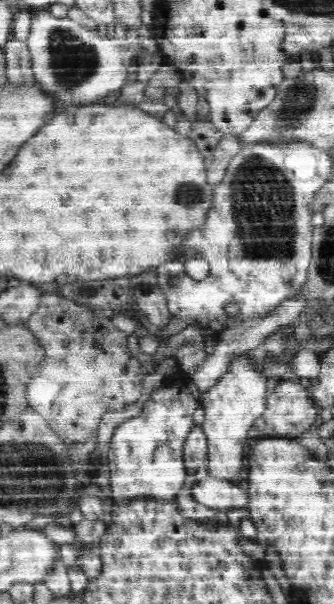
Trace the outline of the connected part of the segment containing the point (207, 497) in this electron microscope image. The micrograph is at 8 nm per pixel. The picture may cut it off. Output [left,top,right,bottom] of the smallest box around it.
[191,472,247,514]

